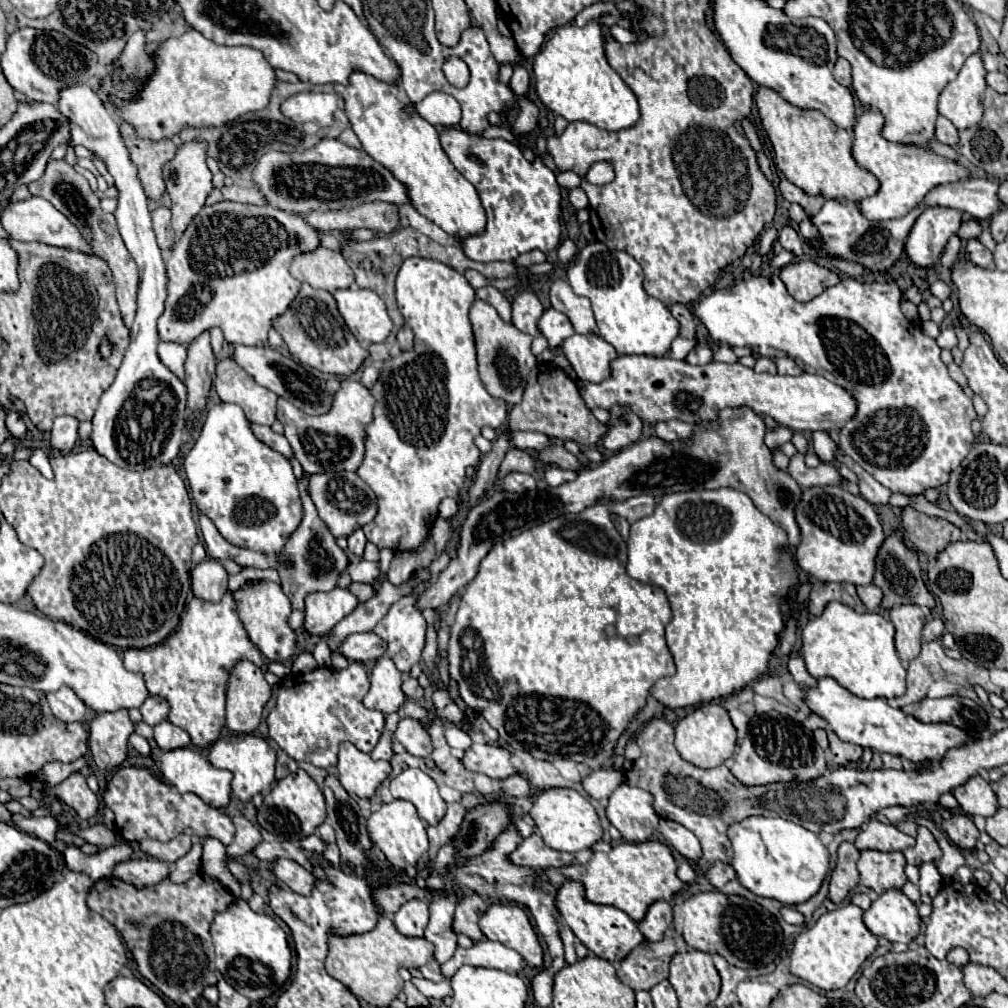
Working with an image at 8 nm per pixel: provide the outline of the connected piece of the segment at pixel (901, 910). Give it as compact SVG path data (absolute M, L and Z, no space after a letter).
M895 888L883 892L865 912L863 920L875 936L883 936L889 942L909 944L921 930L917 906Z

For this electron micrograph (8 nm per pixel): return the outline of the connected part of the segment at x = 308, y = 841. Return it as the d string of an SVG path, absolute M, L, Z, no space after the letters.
M311 834L311 836L303 838L303 842L301 842L301 848L305 848L307 852L313 852L313 854L323 854L325 846L327 844L317 834Z

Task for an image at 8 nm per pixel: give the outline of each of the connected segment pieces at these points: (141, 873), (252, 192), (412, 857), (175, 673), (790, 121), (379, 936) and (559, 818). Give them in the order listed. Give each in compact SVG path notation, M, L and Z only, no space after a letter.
M133 858L121 862L113 872L113 876L135 886L153 886L161 882L161 878L165 878L169 872L171 866L167 862L153 860L153 858Z
M223 186L215 188L207 196L207 204L215 204L221 200L233 200L233 202L247 202L247 204L257 204L257 206L267 206L267 198L257 190L255 186Z
M395 800L391 804L383 804L379 810L371 814L367 820L367 830L371 842L385 854L385 858L399 870L411 870L415 864L427 854L429 840L423 818L417 814L415 806L407 800Z
M227 592L217 604L191 598L189 610L185 606L173 636L169 634L169 638L149 648L129 648L123 654L125 668L145 676L149 694L159 694L169 700L169 720L187 730L193 744L199 748L205 748L217 740L225 724L227 678L239 660L249 660L257 666L263 666L263 656L249 640L237 616L231 592Z
M765 86L757 90L755 104L757 110L761 108L761 126L773 144L775 164L789 182L809 194L821 194L825 198L841 196L851 202L859 202L877 192L877 178L861 170L851 156L851 132L837 128L819 110L803 110L789 104L775 90Z
M385 914L371 932L355 934L353 938L329 938L329 956L325 960L327 974L343 982L359 1000L371 1006L389 1006L391 1000L403 992L405 982L399 968L415 970L419 966L425 966L425 938L403 936Z
M569 788L543 790L539 796L535 796L533 808L529 814L535 820L535 826L543 842L553 850L563 850L563 852L589 850L597 840L601 840L601 834L603 834L595 808L589 804L587 798L583 798L579 792Z

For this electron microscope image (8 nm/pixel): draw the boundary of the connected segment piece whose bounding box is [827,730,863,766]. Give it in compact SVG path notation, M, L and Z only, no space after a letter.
M827 730L829 736L829 750L831 750L831 760L837 766L845 766L849 762L857 762L863 754L863 748L857 744L849 744L849 742L841 742L841 738L837 738L835 732Z

